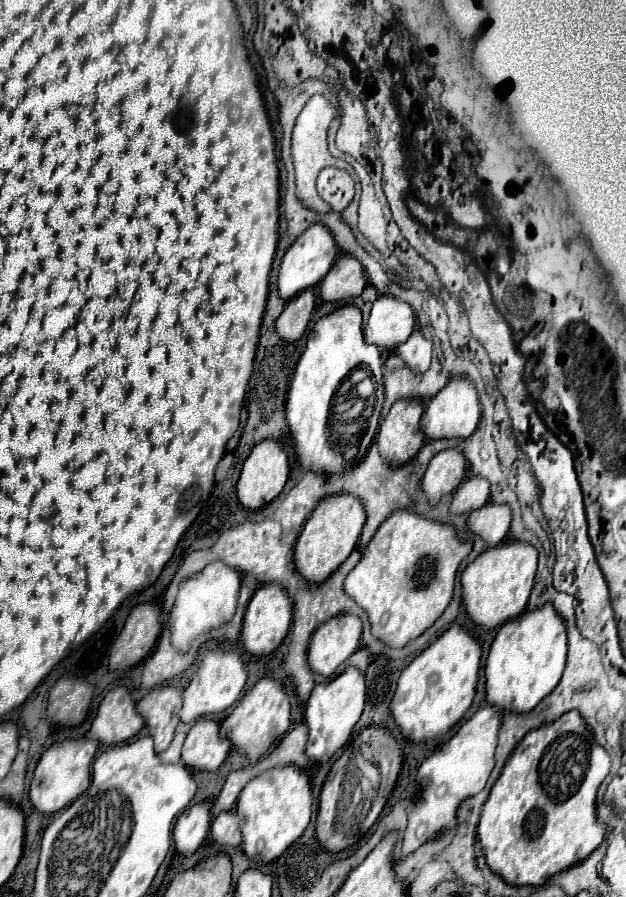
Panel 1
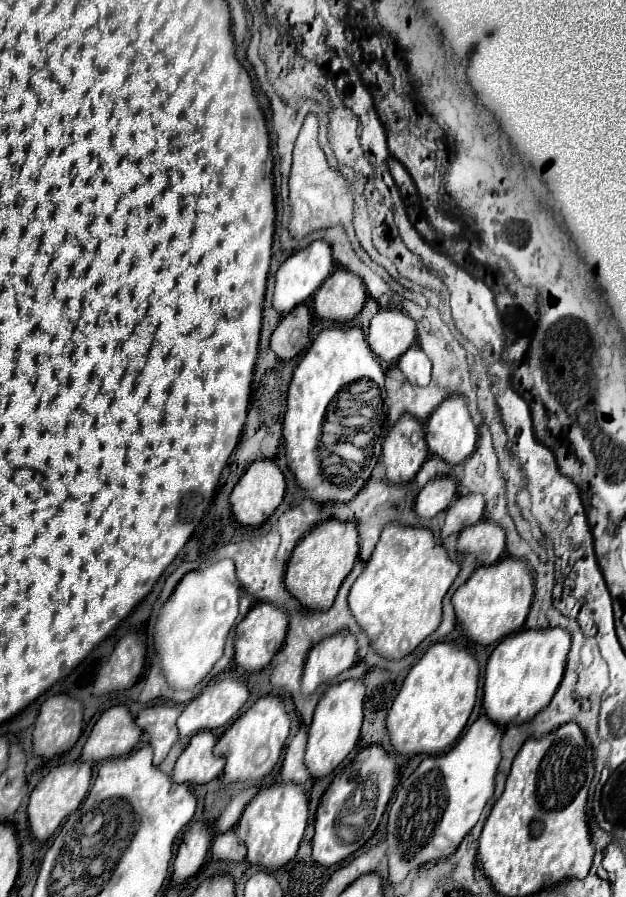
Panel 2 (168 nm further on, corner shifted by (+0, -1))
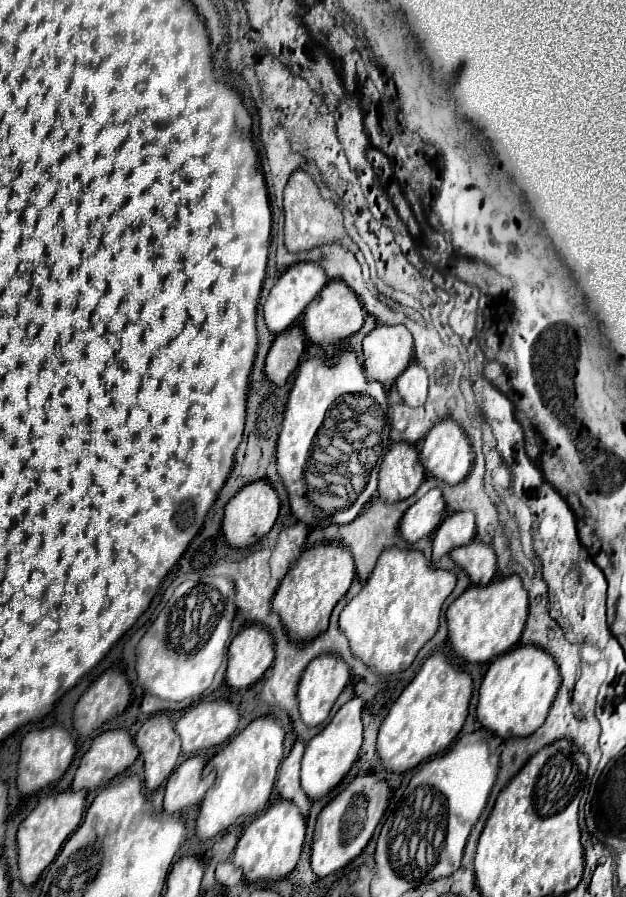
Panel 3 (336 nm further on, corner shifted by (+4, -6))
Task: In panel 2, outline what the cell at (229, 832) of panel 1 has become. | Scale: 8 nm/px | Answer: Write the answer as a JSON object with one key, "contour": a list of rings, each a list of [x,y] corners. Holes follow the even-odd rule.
{"contour":[[[226,831],[224,835],[218,835],[212,843],[212,857],[216,861],[232,861],[238,863],[246,857],[246,845],[238,841],[236,831]]]}

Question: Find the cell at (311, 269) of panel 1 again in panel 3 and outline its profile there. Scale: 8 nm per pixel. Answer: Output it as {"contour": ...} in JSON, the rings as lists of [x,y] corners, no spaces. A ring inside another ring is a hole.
{"contour":[[[298,262],[292,264],[280,278],[278,282],[272,286],[270,296],[264,304],[264,318],[266,318],[266,326],[272,330],[272,334],[280,334],[282,330],[286,330],[288,326],[294,324],[294,320],[304,312],[304,308],[308,306],[308,302],[312,302],[312,298],[326,286],[328,276],[324,272],[324,268],[318,262]]]}

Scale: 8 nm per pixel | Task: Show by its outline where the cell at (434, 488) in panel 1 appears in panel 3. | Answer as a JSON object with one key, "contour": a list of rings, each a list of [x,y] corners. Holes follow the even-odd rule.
{"contour":[[[432,488],[418,502],[414,502],[400,520],[400,532],[406,542],[414,544],[422,536],[432,534],[446,514],[446,502],[438,488]]]}

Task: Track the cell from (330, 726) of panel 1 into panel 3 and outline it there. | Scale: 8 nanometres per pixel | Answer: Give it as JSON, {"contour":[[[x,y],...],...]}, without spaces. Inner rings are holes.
{"contour":[[[354,696],[348,700],[340,710],[334,714],[330,724],[320,730],[306,746],[306,752],[302,756],[302,770],[300,770],[300,784],[302,790],[312,798],[318,800],[326,796],[352,768],[358,750],[362,746],[362,722],[360,722],[360,712],[362,712],[362,700]]]}

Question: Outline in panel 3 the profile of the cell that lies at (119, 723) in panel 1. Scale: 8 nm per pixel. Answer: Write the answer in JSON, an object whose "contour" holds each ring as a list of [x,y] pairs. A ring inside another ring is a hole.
{"contour":[[[126,730],[98,734],[76,770],[72,790],[92,790],[122,774],[138,756],[138,748]]]}

